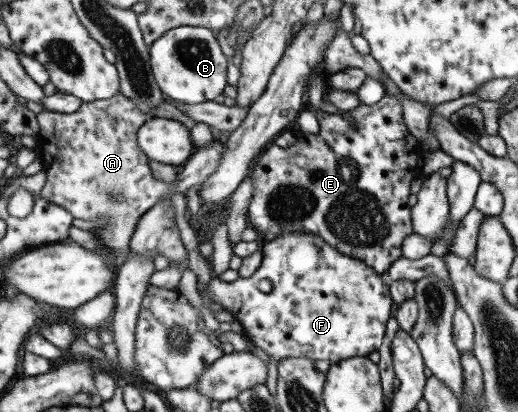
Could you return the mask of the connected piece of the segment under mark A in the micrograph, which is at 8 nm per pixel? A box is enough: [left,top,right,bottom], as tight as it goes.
[35,93,223,268]

